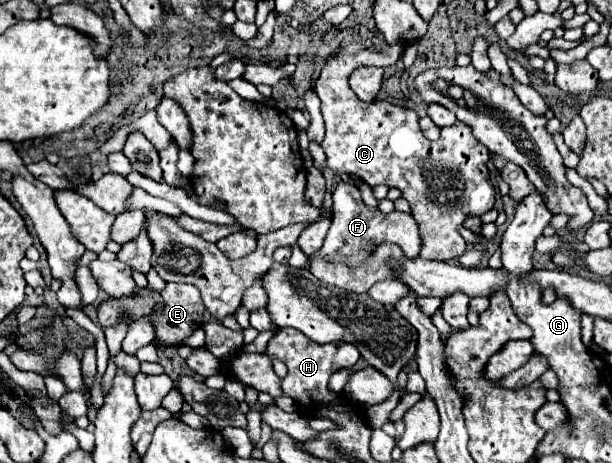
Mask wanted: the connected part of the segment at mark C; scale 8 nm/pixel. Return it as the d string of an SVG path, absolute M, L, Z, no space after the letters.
M354 41L346 47L336 47L328 55L316 79L316 95L322 101L322 117L326 123L322 149L334 173L356 175L370 187L388 185L400 189L420 227L424 241L420 257L436 261L454 259L466 251L466 241L456 227L460 227L468 215L482 215L494 207L496 189L486 165L490 151L462 121L444 127L436 141L428 141L420 131L416 111L388 101L364 103L348 85L348 77L358 65L381 68L394 65L402 49L404 45L388 45L378 51Z

